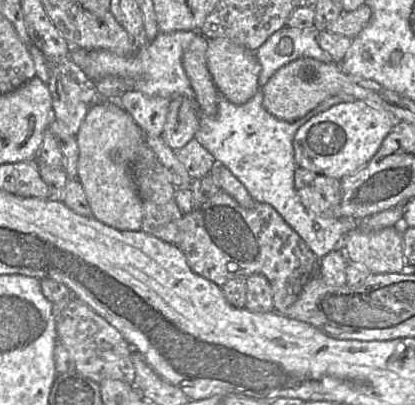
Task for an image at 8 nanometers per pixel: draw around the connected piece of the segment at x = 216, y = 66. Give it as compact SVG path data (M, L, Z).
M227 38L208 39L207 66L219 94L235 105L243 105L258 91L261 66L254 51Z

